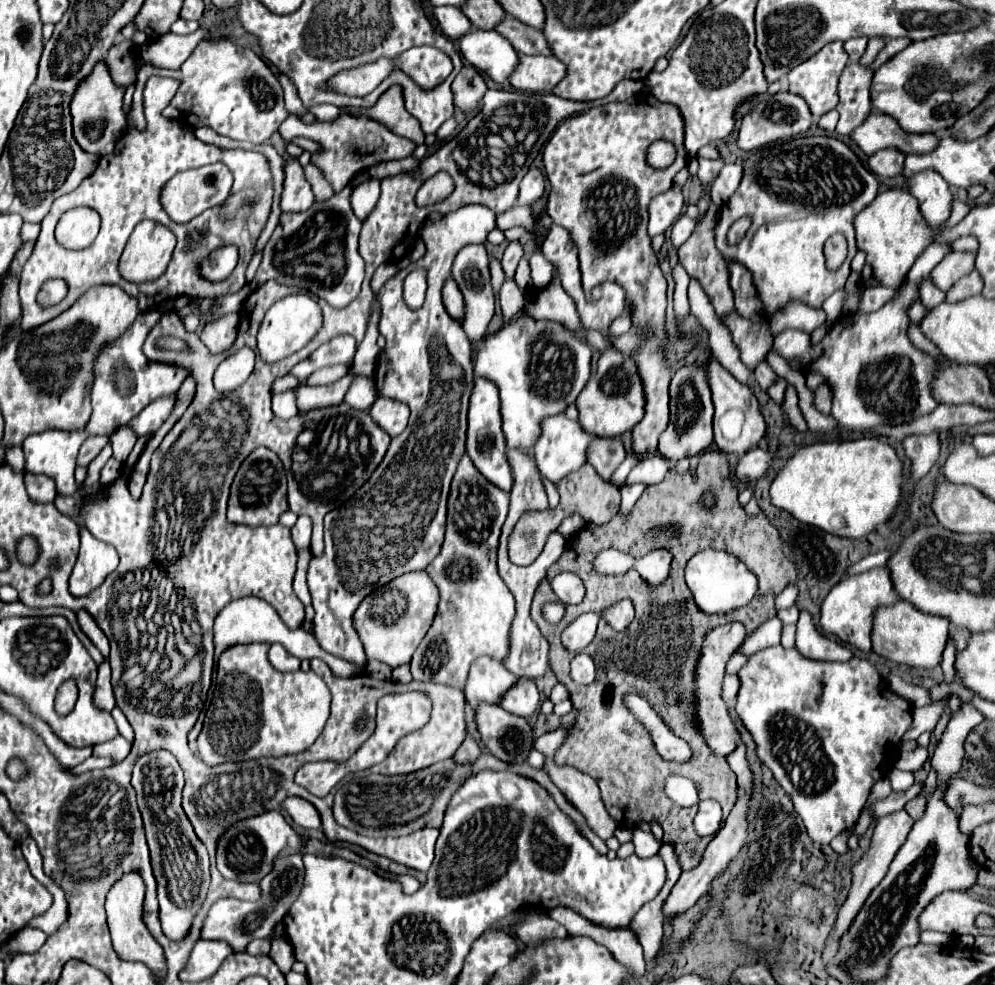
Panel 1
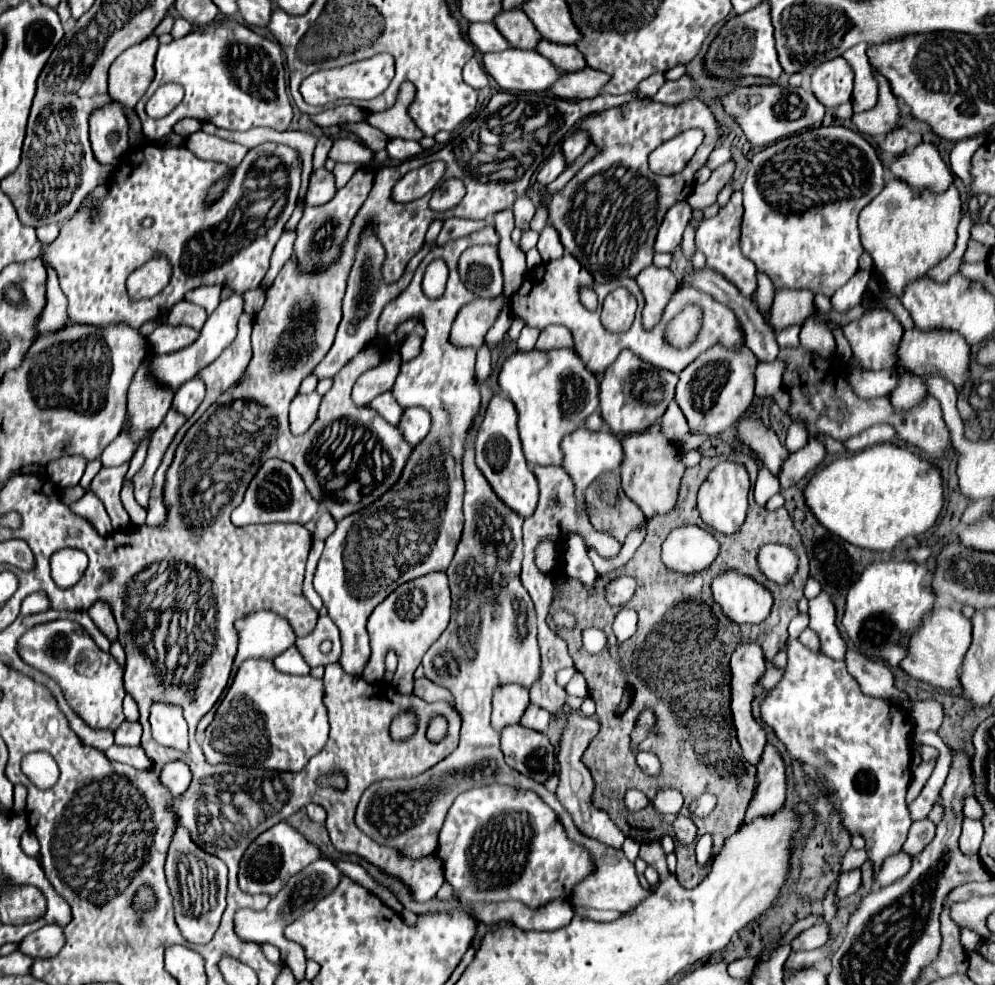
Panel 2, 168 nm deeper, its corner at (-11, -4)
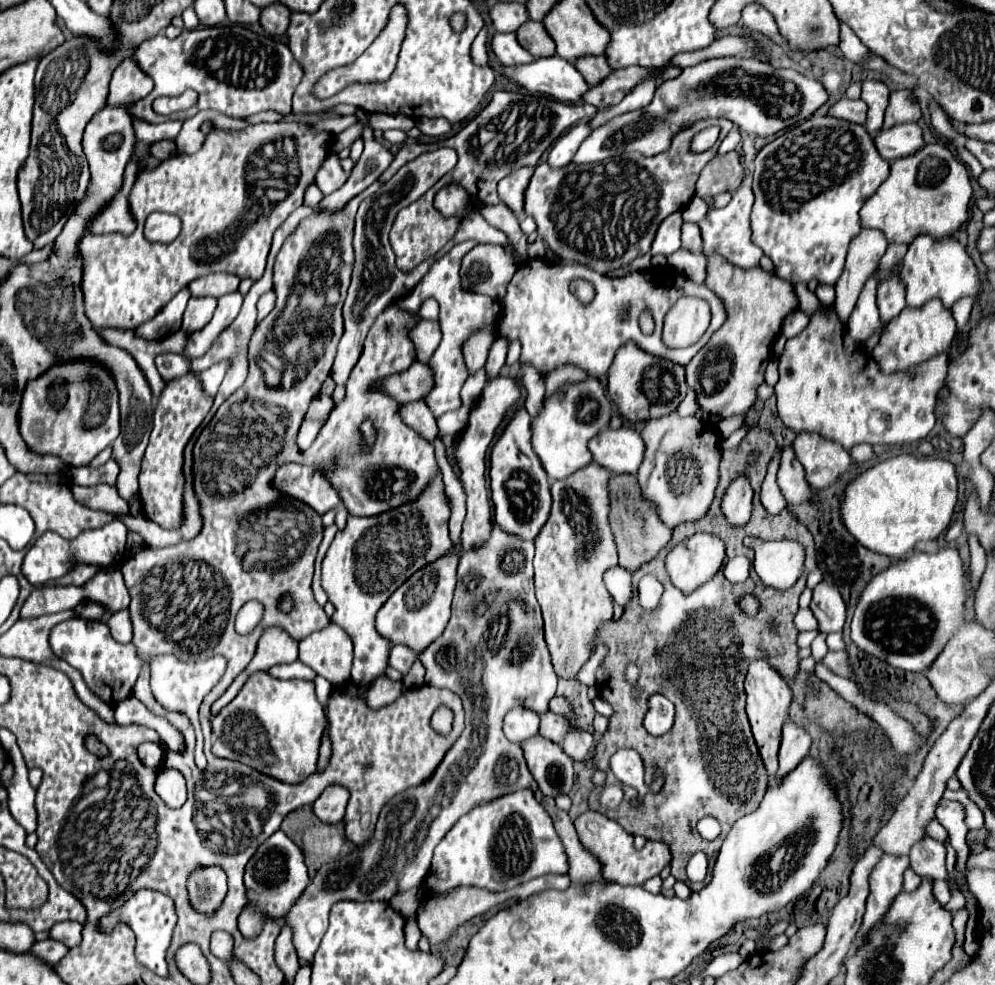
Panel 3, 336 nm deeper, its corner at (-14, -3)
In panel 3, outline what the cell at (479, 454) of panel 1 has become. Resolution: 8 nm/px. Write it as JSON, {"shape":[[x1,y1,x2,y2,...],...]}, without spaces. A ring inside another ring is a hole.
{"shape":[[519,407,507,427,503,429,501,437,495,441,491,449,491,501,495,511,495,521,501,525,503,531,511,535,519,535,523,539,535,539,543,523,547,521,551,509,551,493,549,493,549,479,541,467,539,457,531,447,531,417,529,413]]}

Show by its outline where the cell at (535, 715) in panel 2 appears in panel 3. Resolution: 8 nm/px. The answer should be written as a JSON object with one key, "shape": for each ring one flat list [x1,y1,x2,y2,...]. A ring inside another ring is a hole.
{"shape":[[541,713,539,717,541,717,539,733,553,743,561,743,563,735,567,733,567,719,563,719,555,713]]}

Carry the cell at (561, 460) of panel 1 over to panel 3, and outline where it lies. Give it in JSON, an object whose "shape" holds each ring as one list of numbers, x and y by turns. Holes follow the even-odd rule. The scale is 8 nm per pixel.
{"shape":[[621,427,617,431,603,429,587,445,593,463,607,467,611,473,635,473,643,461,643,439,631,427]]}

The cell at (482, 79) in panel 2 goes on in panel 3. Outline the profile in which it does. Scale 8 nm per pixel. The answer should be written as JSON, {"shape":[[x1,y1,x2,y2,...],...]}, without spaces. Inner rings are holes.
{"shape":[[487,27,481,29,481,33,475,37,473,47,471,47,471,59,475,65,479,67,487,67,489,63,489,55,487,55,487,45,489,45,489,37,487,37]]}

